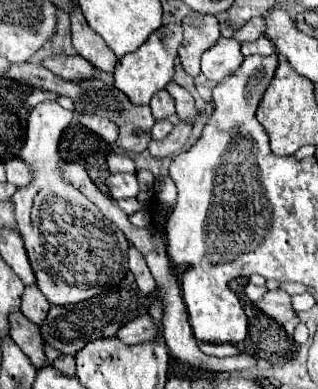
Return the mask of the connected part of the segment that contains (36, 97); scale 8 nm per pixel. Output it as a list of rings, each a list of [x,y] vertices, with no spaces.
[[[35,88],[32,90],[31,94],[27,98],[28,106],[34,108],[37,104],[45,100],[55,100],[57,99],[56,93],[51,93],[51,91],[45,91],[45,89]]]

